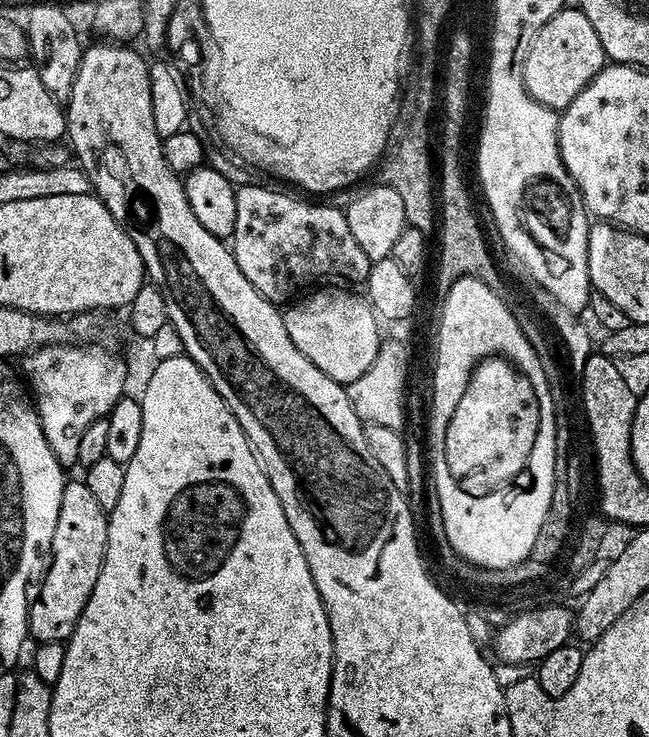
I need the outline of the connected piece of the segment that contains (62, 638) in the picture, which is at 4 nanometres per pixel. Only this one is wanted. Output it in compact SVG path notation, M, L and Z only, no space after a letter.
M69 479L62 490L62 502L58 506L58 522L52 526L52 546L50 555L52 562L44 579L40 582L40 600L33 599L28 607L28 636L36 644L50 642L66 642L72 636L74 626L94 590L94 582L98 582L98 574L104 565L104 555L108 545L109 513L98 506L98 502L90 495L90 490L84 485L83 479Z

